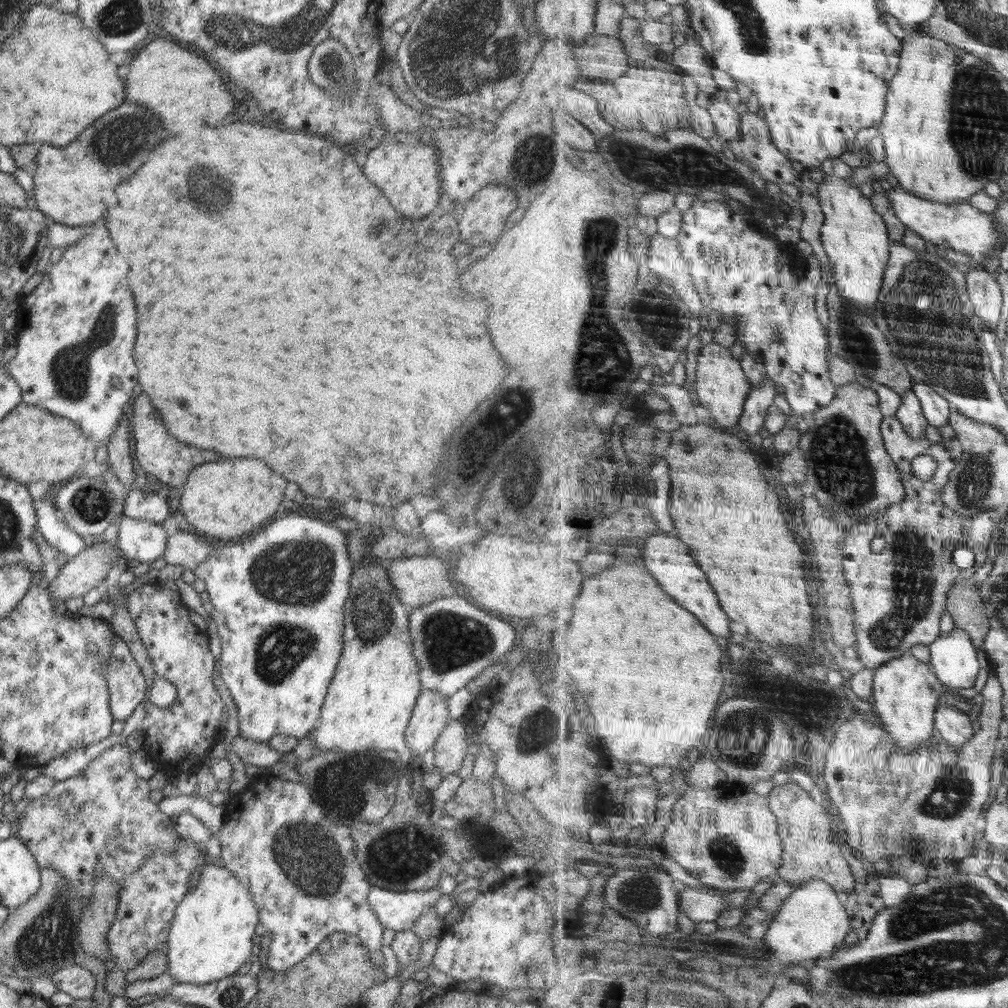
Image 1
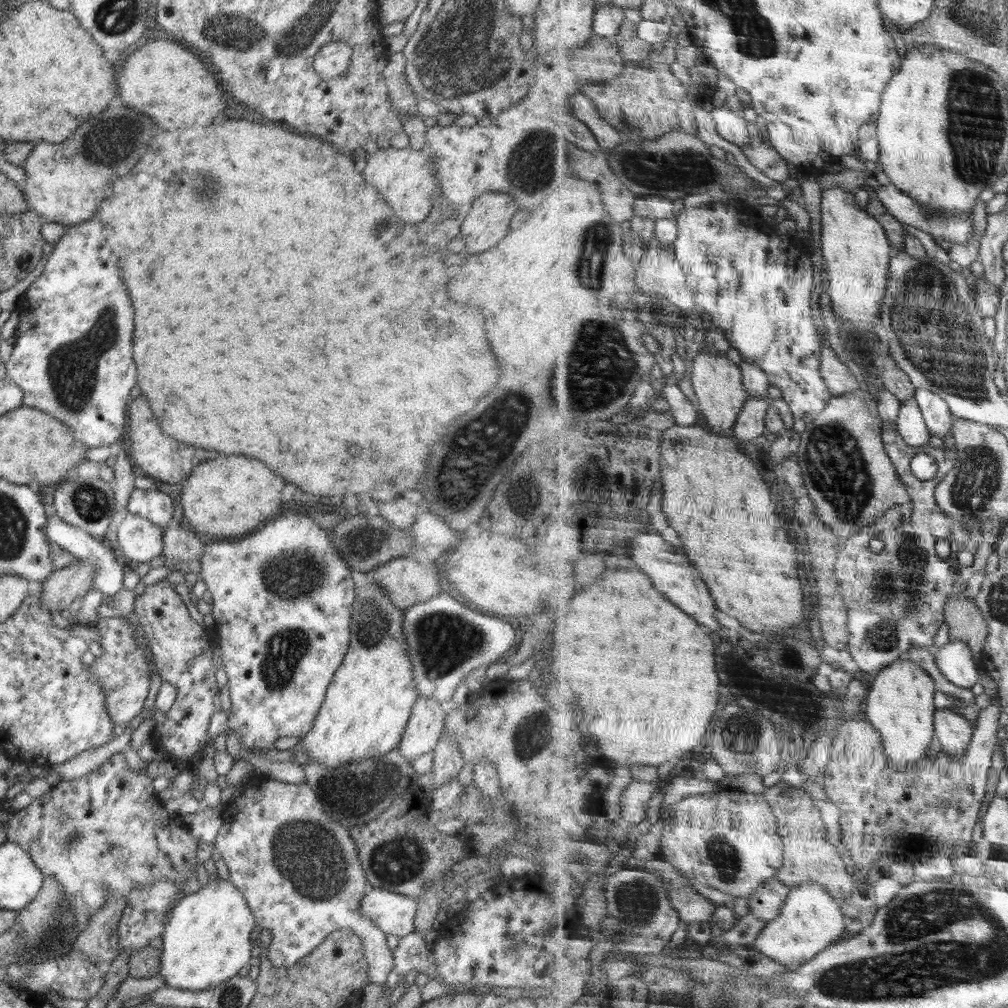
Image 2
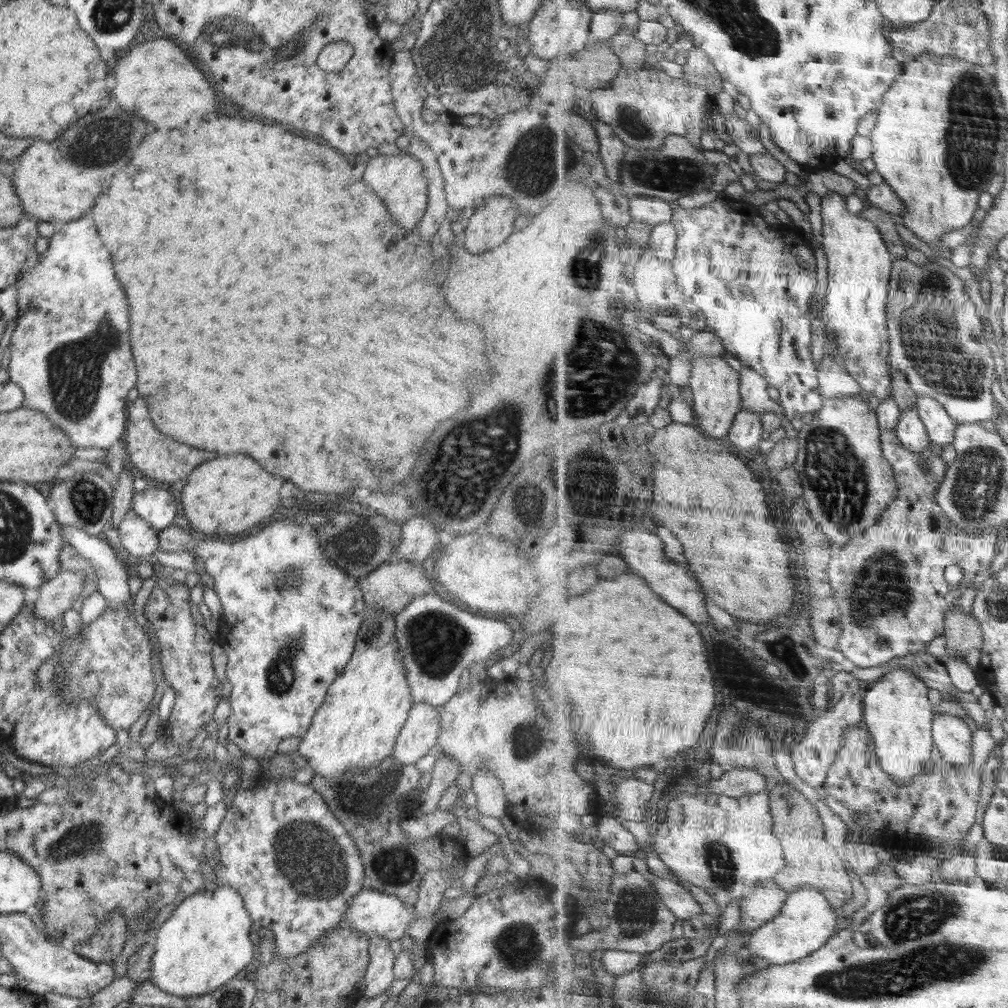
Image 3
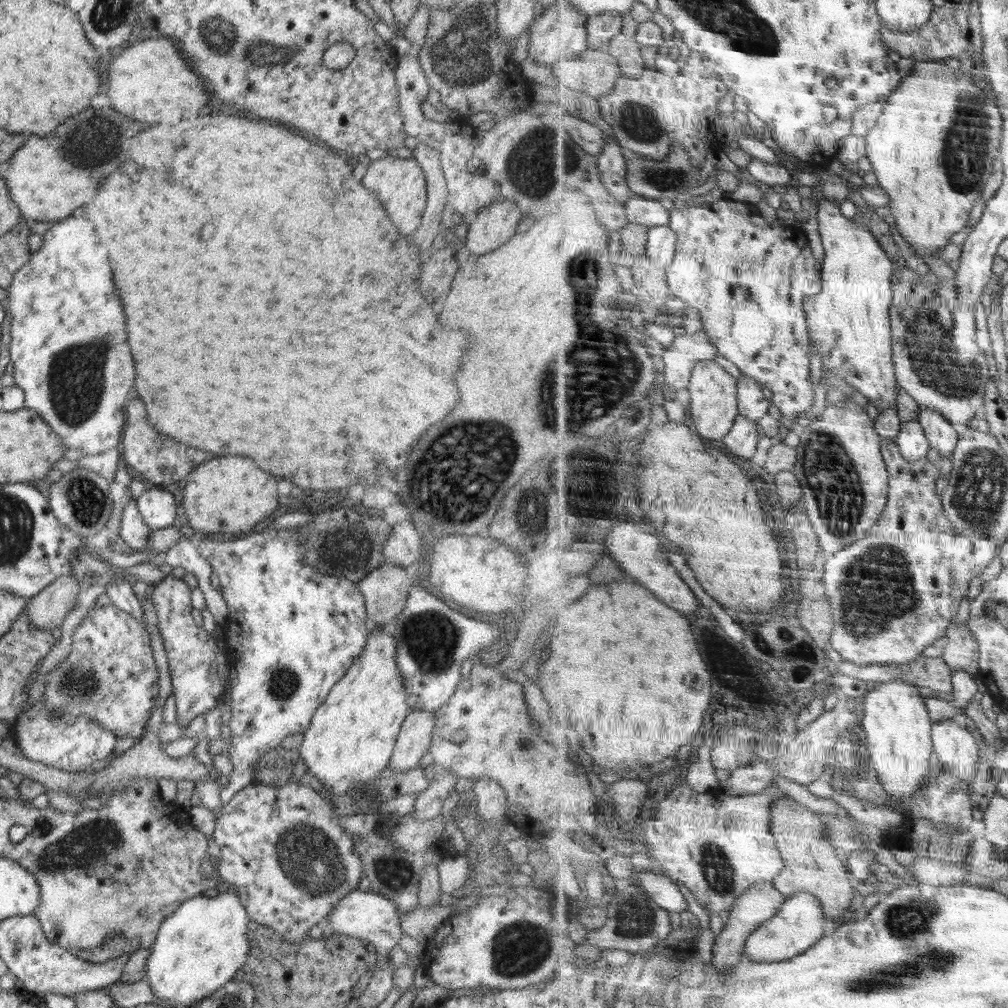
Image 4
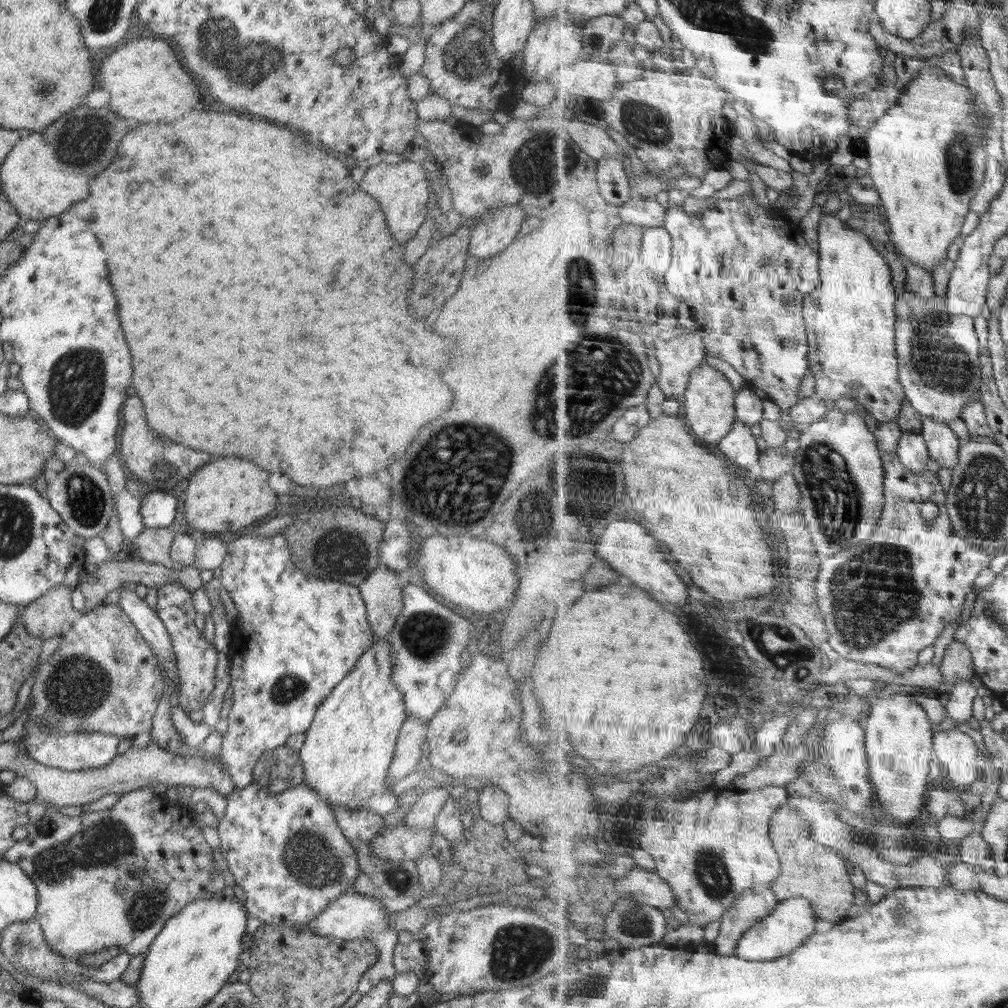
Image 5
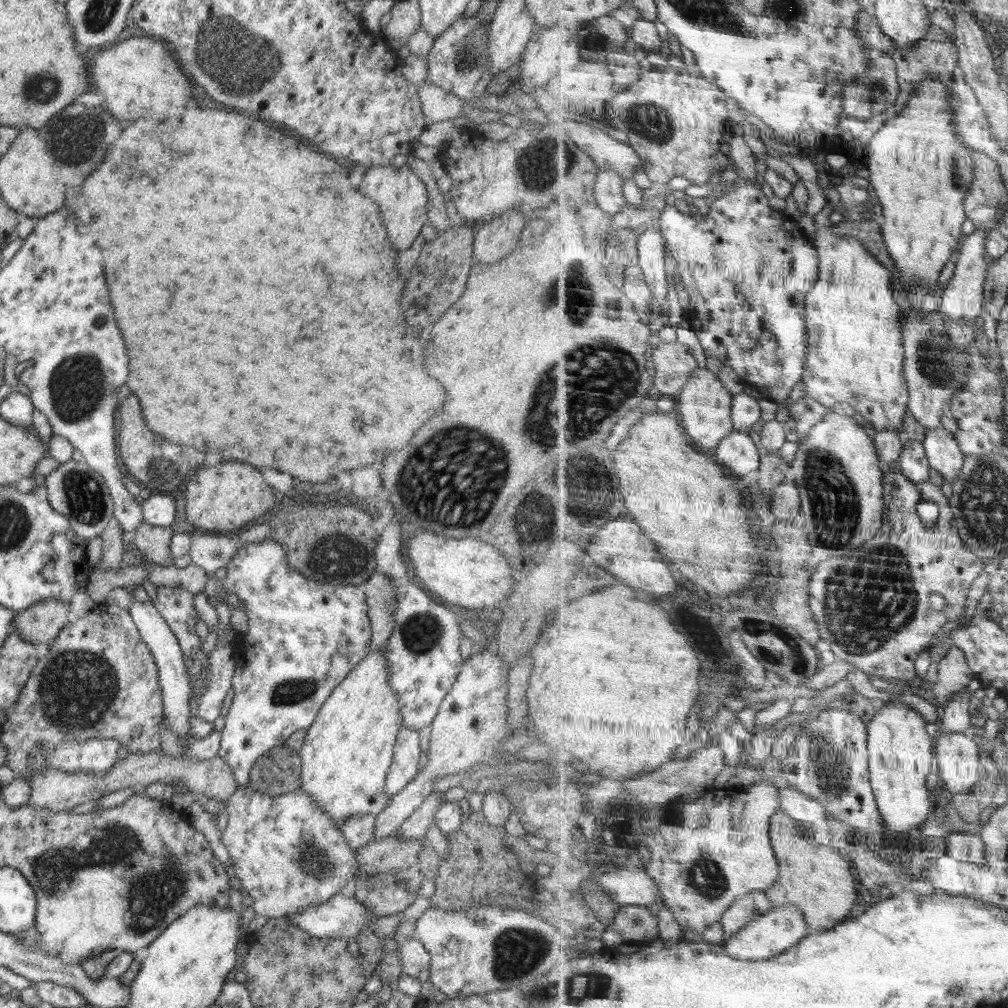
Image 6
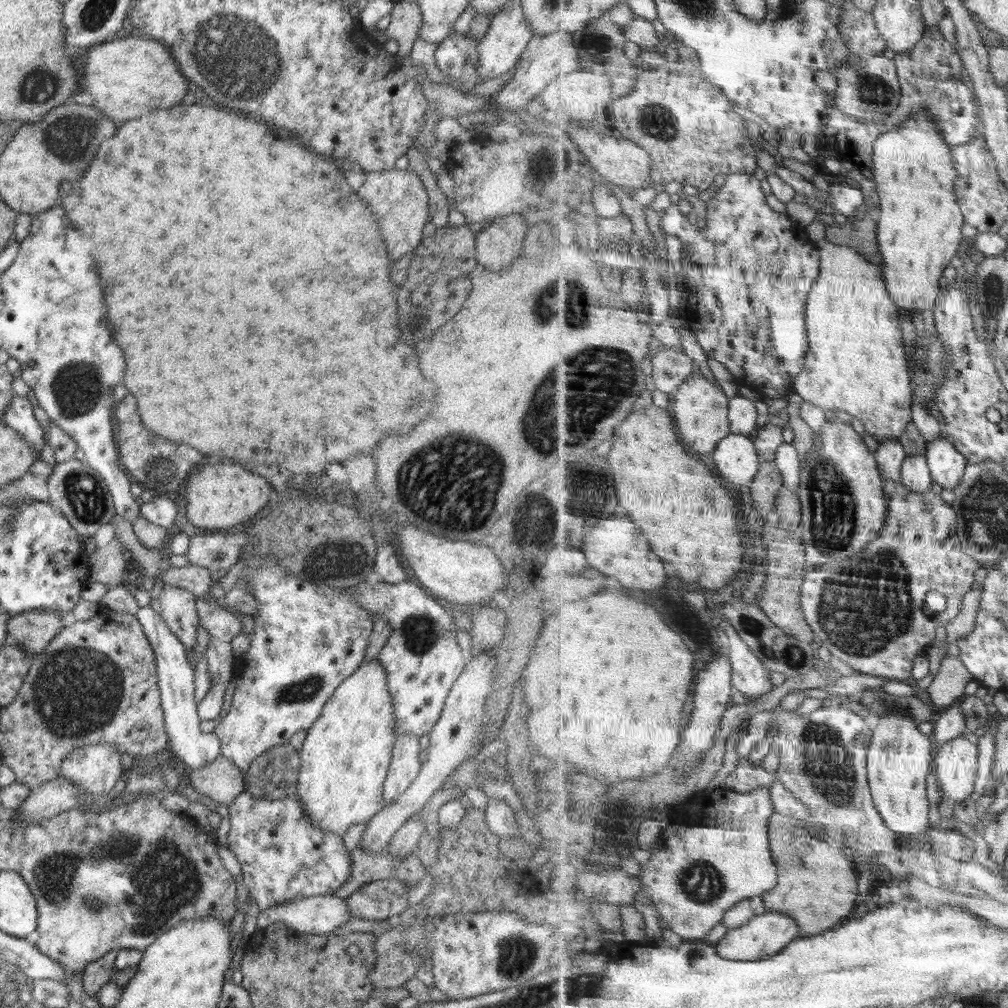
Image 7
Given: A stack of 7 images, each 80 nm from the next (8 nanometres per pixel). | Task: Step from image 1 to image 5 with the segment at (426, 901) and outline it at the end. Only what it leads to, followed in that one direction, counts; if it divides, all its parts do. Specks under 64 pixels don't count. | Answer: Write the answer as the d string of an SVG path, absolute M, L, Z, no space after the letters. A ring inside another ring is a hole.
M358 892L342 893L336 900L328 903L328 906L307 924L312 931L322 936L333 936L342 940L366 938L374 943L379 952L376 964L372 965L360 979L357 986L358 994L366 994L381 980L391 982L395 977L396 970L393 965L393 952L395 951L398 933L389 927L389 918L383 911L383 906L372 896L361 895Z

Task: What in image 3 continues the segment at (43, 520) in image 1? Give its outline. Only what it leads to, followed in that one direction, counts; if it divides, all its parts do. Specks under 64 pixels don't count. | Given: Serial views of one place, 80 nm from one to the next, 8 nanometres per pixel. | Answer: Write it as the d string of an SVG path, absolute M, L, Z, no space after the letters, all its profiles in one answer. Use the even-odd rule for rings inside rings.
M61 525L61 535L65 538L65 541L72 548L78 551L91 565L95 568L97 576L97 591L102 594L106 601L110 602L112 607L122 608L128 604L129 600L134 600L132 594L130 594L128 575L124 569L124 565L121 564L121 560L116 557L116 553L113 548L108 545L106 539L100 537L93 537L86 532L81 531L76 527L69 527Z

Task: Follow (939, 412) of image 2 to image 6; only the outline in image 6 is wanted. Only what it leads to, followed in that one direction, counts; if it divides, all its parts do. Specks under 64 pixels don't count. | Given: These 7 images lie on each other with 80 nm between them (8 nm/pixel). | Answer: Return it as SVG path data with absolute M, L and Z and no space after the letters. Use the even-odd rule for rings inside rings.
M944 427L928 429L923 443L931 466L942 474L944 480L954 484L967 459L956 435Z

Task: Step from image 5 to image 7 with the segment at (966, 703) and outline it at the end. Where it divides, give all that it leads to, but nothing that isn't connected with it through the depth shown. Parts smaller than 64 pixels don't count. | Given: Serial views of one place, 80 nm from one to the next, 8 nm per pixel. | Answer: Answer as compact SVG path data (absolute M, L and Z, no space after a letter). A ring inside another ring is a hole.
M962 702L940 711L932 734L935 742L935 754L939 753L940 748L944 748L944 744L952 742L954 738L962 737L962 734L968 731L967 728L968 719Z

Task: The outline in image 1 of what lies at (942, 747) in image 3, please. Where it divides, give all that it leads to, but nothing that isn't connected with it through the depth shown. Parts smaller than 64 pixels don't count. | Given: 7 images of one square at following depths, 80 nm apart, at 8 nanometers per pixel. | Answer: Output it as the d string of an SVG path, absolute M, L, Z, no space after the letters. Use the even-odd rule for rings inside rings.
M942 703L937 712L937 729L943 740L950 746L964 748L974 739L976 730L972 724L972 716L964 713L952 704Z

